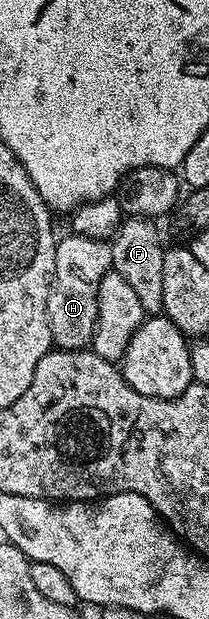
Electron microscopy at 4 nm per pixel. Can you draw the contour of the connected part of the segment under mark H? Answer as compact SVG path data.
M76 233L66 236L60 236L55 247L55 274L47 304L51 339L60 349L87 349L99 314L99 280L112 272L111 242Z

